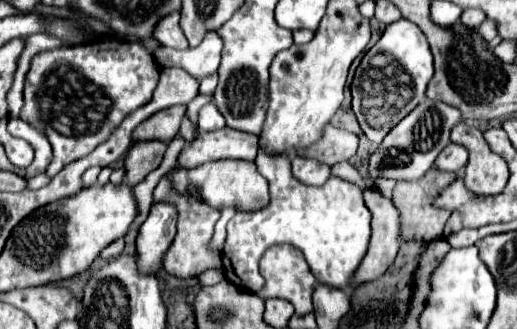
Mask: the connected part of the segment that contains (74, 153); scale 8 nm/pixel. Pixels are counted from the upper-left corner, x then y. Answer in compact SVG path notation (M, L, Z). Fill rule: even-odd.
M121 39L89 41L85 45L55 49L37 55L31 61L31 69L25 81L25 105L21 109L21 119L43 133L53 147L53 161L47 167L47 175L55 177L69 161L89 155L97 145L105 143L109 135L121 125L121 121L151 101L151 95L159 81L159 67L153 55L139 43L129 43Z

